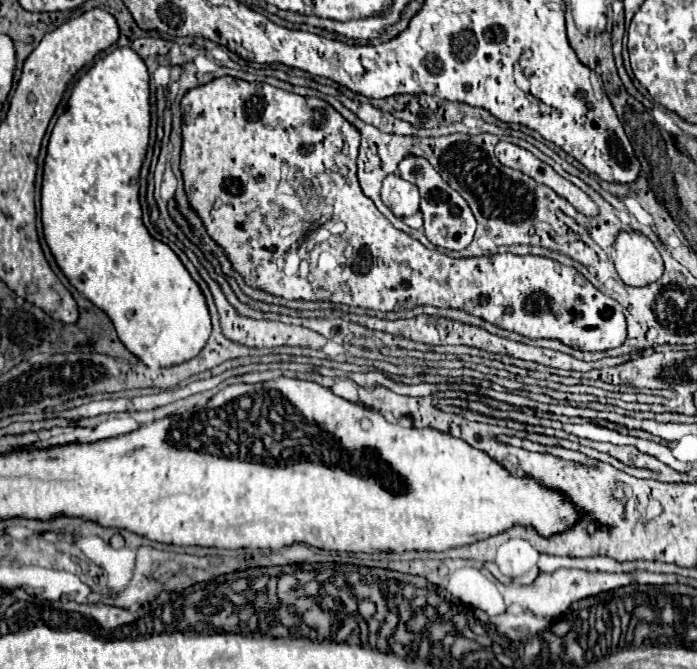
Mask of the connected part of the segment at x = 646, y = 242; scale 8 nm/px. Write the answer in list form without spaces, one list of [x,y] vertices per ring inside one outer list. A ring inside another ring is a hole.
[[[618,232],[614,249],[613,263],[628,286],[644,286],[664,272],[656,246],[642,232]]]

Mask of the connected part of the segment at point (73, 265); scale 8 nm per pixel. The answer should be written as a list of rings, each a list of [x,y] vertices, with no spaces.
[[[116,48],[98,60],[76,82],[68,110],[56,120],[44,160],[41,221],[44,238],[70,284],[104,310],[122,344],[150,368],[186,362],[206,346],[212,322],[206,298],[180,258],[164,242],[150,236],[142,222],[138,178],[150,132],[150,74],[132,48]]]

